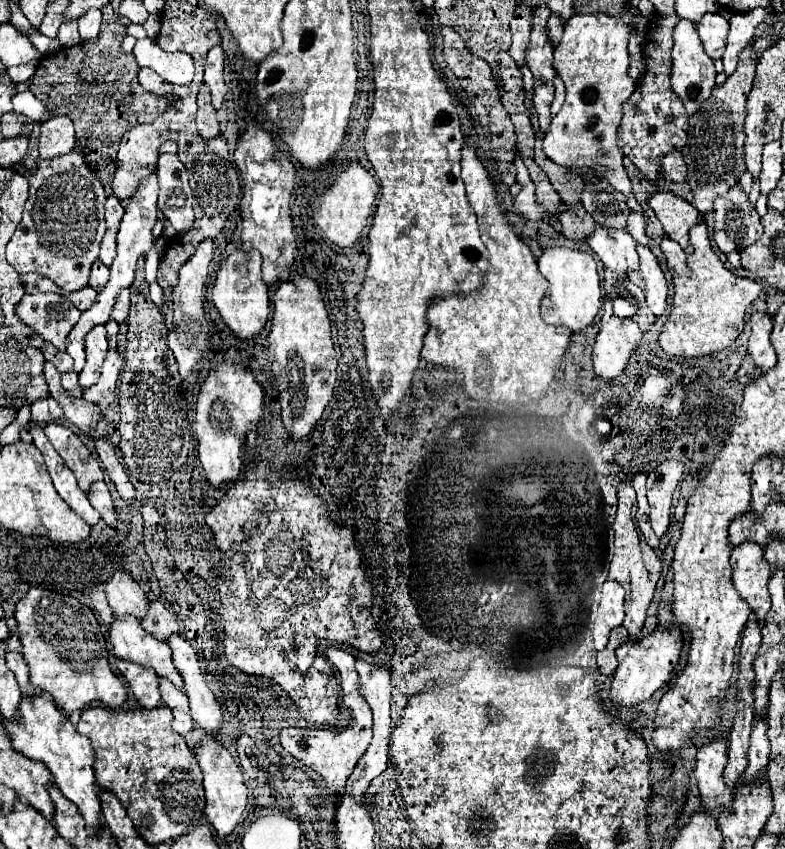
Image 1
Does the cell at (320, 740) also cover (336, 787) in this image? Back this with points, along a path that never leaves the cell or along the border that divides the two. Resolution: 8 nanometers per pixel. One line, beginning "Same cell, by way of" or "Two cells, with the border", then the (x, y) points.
Same cell, by way of (338, 781)

